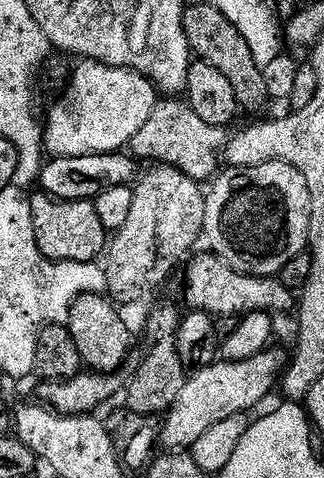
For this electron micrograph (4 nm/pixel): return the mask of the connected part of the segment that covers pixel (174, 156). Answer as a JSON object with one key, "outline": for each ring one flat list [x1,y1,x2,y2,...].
{"outline":[[163,99,156,103,153,114,149,114,149,120,145,122,145,126,141,126,141,130,137,130,137,134,133,134,129,145,130,151,140,161,149,160,147,162,171,165,179,168,193,180,198,182,210,181,220,167,220,165,218,166,219,151,222,150,228,133,224,129,209,126,209,122,200,118,191,109,191,105,182,99]]}

